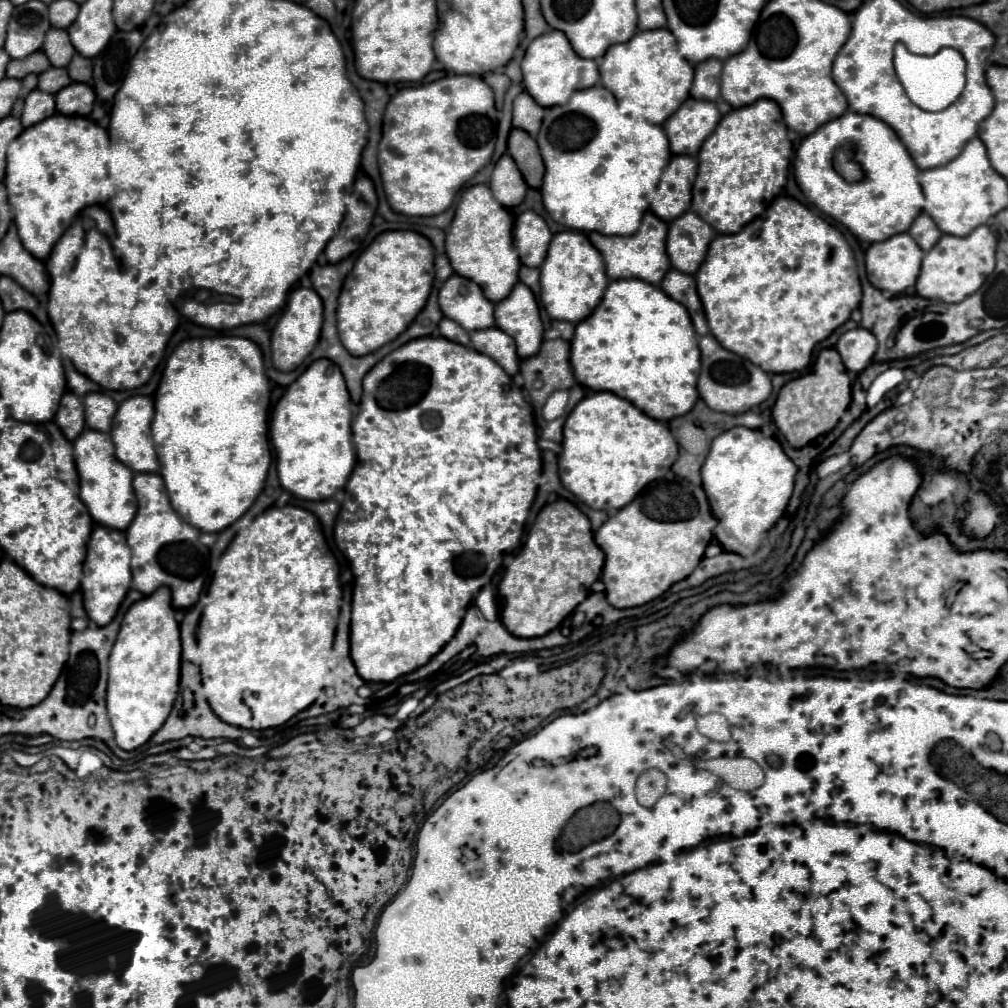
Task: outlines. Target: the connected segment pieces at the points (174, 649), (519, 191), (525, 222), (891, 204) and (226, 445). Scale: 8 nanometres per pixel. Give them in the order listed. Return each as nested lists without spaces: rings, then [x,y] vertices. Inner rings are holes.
[[[159,587],[153,595],[129,607],[109,656],[107,713],[121,749],[133,751],[141,747],[165,723],[179,691],[179,665],[181,639],[173,613],[171,589]]]
[[[505,153],[495,169],[493,169],[493,175],[491,175],[491,183],[489,183],[495,199],[505,205],[507,209],[513,209],[517,207],[523,197],[525,197],[525,191],[527,191],[527,183],[525,179],[521,177],[515,161],[509,157],[509,153]]]
[[[523,211],[515,221],[515,241],[521,263],[527,267],[539,267],[545,259],[551,231],[535,211]]]
[[[847,111],[841,117],[821,125],[815,133],[807,135],[801,141],[801,145],[797,149],[797,155],[795,155],[793,169],[795,169],[795,179],[801,187],[801,191],[807,195],[807,199],[819,211],[823,211],[825,215],[829,215],[835,221],[843,223],[861,241],[869,241],[869,243],[885,241],[885,237],[891,237],[893,233],[905,233],[919,213],[924,212],[929,215],[925,211],[925,193],[919,185],[919,173],[927,170],[917,169],[917,165],[909,157],[909,151],[899,141],[899,137],[893,133],[893,129],[889,129],[889,125],[885,125],[883,121],[877,121],[875,117]],[[849,145],[853,145],[855,161],[859,163],[859,167],[863,171],[863,179],[859,179],[855,183],[843,179],[843,175],[839,175],[835,171],[835,165],[833,165],[833,155],[839,149],[849,147]]]
[[[203,337],[183,341],[167,359],[155,393],[155,419],[151,425],[161,477],[177,515],[205,531],[217,533],[237,521],[261,493],[271,449],[267,445],[269,381],[263,367],[261,349],[245,337]]]

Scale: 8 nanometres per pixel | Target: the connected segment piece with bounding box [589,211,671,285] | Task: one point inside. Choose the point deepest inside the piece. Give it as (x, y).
(642, 255)

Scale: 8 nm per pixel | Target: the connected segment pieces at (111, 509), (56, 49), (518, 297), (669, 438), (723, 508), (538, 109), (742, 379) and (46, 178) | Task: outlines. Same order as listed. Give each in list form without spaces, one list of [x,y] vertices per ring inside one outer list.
[[[85,429],[77,441],[73,441],[75,449],[75,467],[81,479],[81,501],[87,505],[95,523],[121,529],[129,527],[133,521],[133,513],[137,513],[137,497],[133,495],[133,471],[127,465],[121,465],[113,453],[113,443],[109,441],[107,433]]]
[[[55,27],[49,29],[49,33],[45,35],[43,53],[49,57],[53,67],[67,67],[67,63],[75,55],[75,49],[69,41],[67,31],[65,29],[55,29]]]
[[[519,281],[509,297],[495,305],[495,325],[515,339],[521,359],[537,353],[543,341],[543,323],[537,301],[525,283]]]
[[[599,391],[569,413],[563,427],[559,477],[563,485],[591,509],[621,509],[651,481],[665,477],[679,455],[679,447],[665,423],[641,413],[629,401]]]
[[[733,427],[713,439],[711,451],[701,467],[701,477],[713,515],[719,521],[715,539],[725,551],[747,557],[763,545],[765,533],[777,523],[787,507],[795,473],[797,467],[783,453],[781,445],[757,429]]]
[[[525,91],[513,101],[513,127],[525,129],[531,137],[537,137],[537,129],[541,127],[545,109],[533,101]]]
[[[713,335],[699,337],[699,349],[701,349],[701,373],[697,381],[697,391],[699,397],[713,411],[745,413],[761,405],[771,395],[771,377],[751,361],[721,347]]]
[[[53,115],[27,127],[7,147],[5,187],[19,237],[37,259],[49,255],[57,237],[85,205],[105,205],[113,195],[107,175],[108,132],[87,117]]]

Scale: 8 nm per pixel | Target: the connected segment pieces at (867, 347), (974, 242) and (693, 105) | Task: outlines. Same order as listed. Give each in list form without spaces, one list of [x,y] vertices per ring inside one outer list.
[[[851,329],[839,337],[835,349],[849,371],[861,373],[877,351],[877,339],[867,329]]]
[[[987,225],[977,227],[967,237],[943,235],[939,243],[923,257],[923,267],[915,285],[917,295],[925,299],[941,299],[947,303],[957,303],[967,295],[973,295],[983,285],[987,275],[995,269],[995,245],[997,237]]]
[[[689,97],[677,113],[673,113],[663,129],[671,143],[671,153],[685,153],[695,157],[703,141],[713,133],[721,113],[713,101],[697,101]]]

